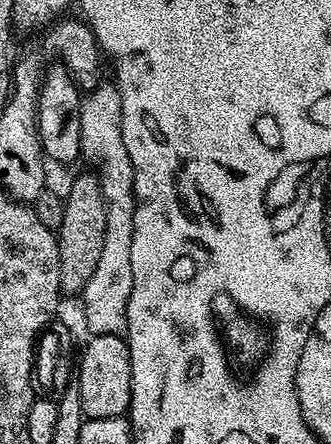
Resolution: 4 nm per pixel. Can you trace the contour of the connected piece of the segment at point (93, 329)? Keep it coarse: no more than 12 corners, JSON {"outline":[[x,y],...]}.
{"outline":[[115,82],[83,96],[81,156],[100,163],[106,245],[84,286],[92,335],[118,335],[134,277],[134,169]]}

